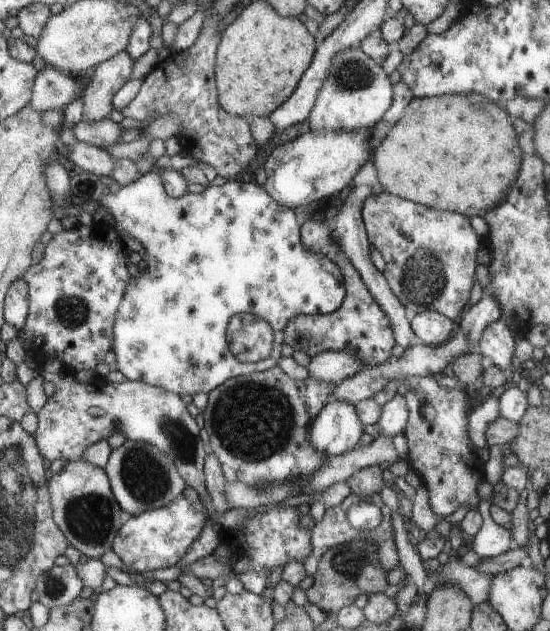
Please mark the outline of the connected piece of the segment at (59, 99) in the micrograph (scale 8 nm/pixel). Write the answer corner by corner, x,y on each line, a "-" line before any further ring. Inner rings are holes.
48,64
38,72
30,105
34,110
62,109
85,90
85,77
63,73

